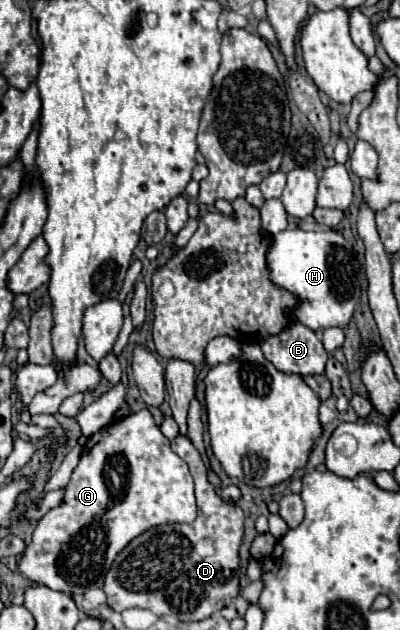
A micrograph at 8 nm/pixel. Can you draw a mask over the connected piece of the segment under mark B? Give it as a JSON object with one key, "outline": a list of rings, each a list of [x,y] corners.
{"outline":[[[293,324],[283,334],[265,338],[261,348],[265,358],[281,372],[301,376],[325,372],[327,350],[319,336],[303,324]]]}

